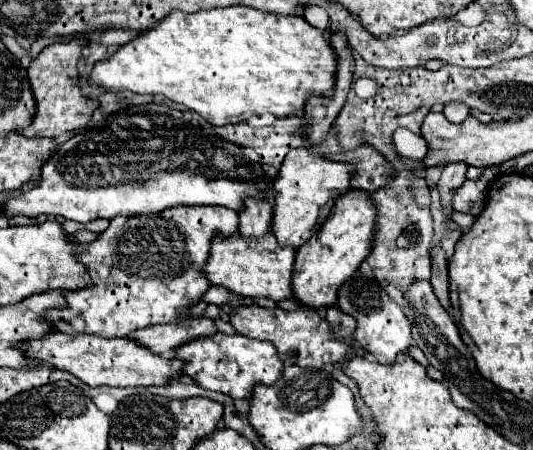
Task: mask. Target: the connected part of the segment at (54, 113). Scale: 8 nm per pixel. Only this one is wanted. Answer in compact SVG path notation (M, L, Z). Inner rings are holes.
M74 38L66 44L50 44L28 66L28 80L36 100L36 112L32 124L26 128L26 136L46 136L58 140L58 136L88 124L88 118L98 108L98 102L84 98L78 88L76 64L82 58L84 46L84 38Z

